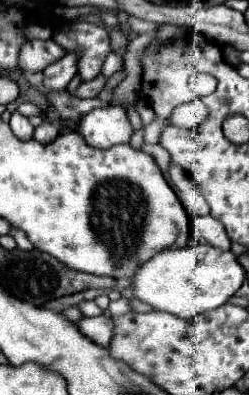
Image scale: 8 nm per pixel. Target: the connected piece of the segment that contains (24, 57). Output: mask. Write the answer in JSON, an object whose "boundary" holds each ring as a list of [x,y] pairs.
{"boundary":[[[27,41],[19,51],[19,67],[23,71],[43,71],[49,63],[61,59],[65,51],[53,41]]]}

